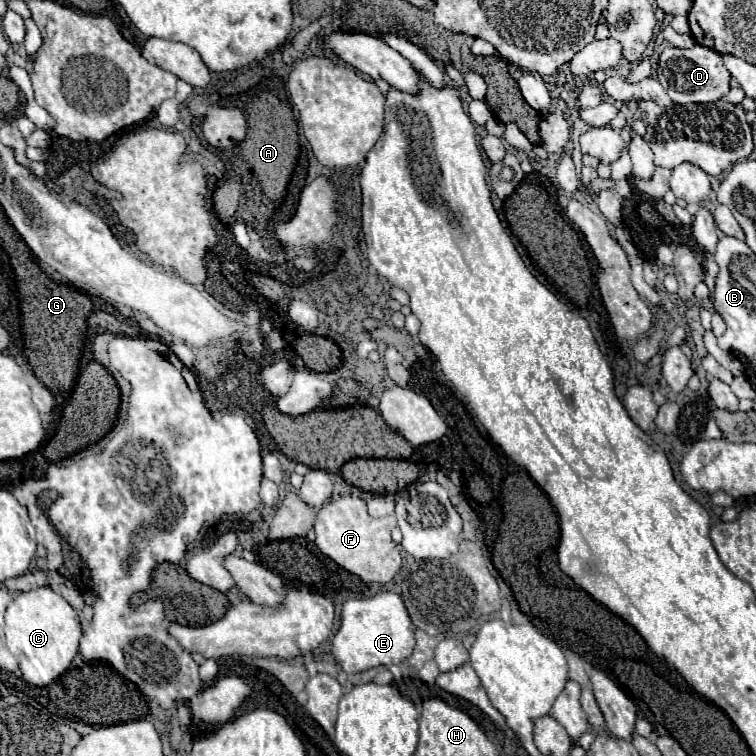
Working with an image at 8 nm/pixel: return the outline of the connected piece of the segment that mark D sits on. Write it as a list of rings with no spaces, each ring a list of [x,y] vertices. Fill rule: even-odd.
[[[668,46],[658,58],[656,80],[670,94],[676,104],[706,104],[716,102],[730,90],[730,72],[724,68],[722,58],[716,50],[694,46],[694,48],[674,48]]]

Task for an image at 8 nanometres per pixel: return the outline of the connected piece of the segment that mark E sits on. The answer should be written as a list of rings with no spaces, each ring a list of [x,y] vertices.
[[[380,592],[374,598],[346,600],[340,612],[340,628],[330,638],[330,646],[336,664],[346,674],[398,664],[414,650],[414,624],[396,592]]]

